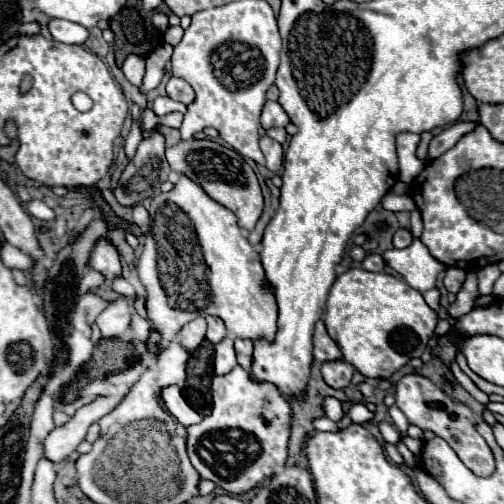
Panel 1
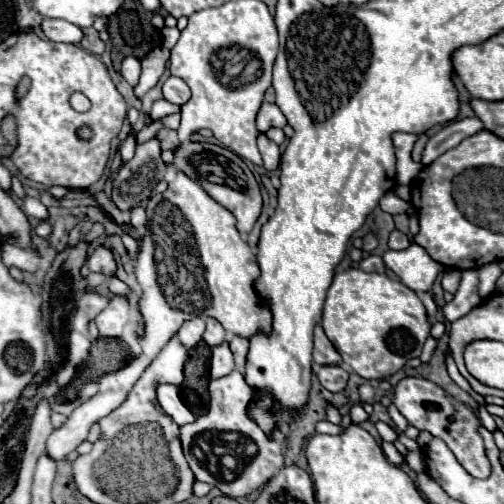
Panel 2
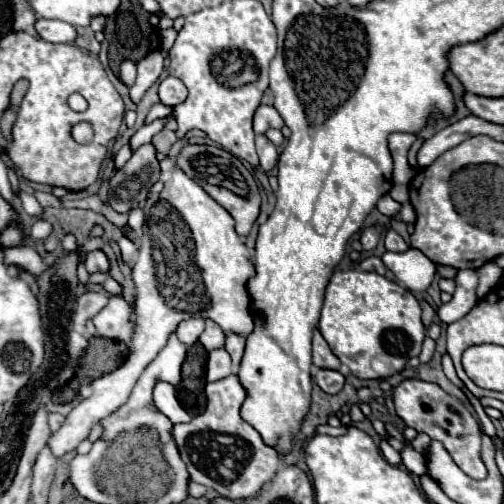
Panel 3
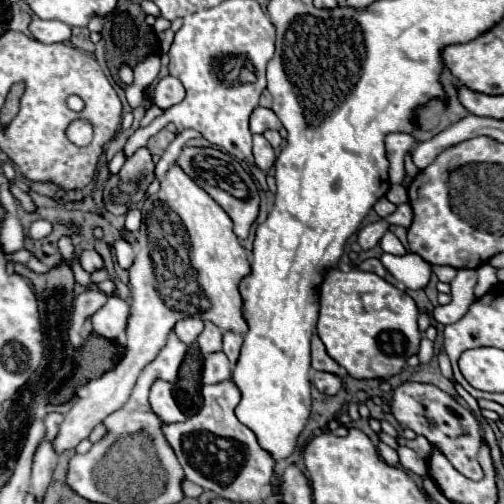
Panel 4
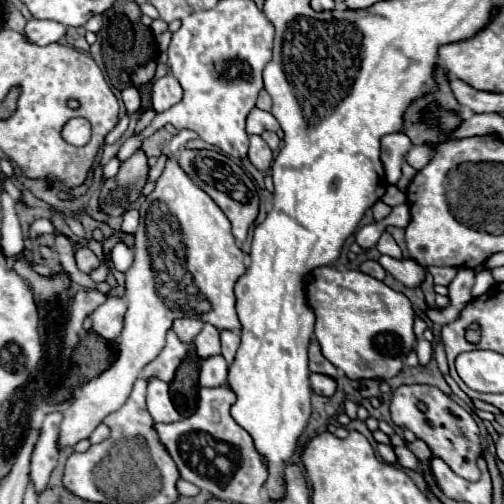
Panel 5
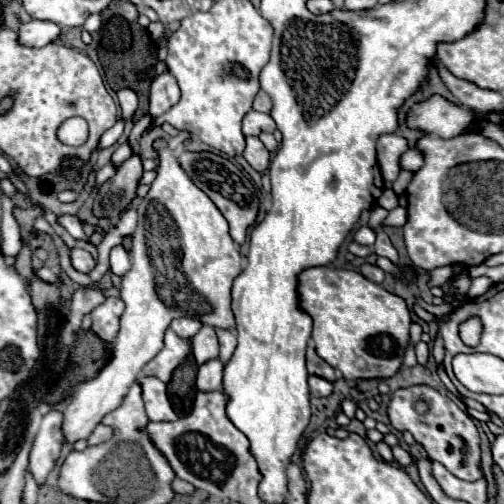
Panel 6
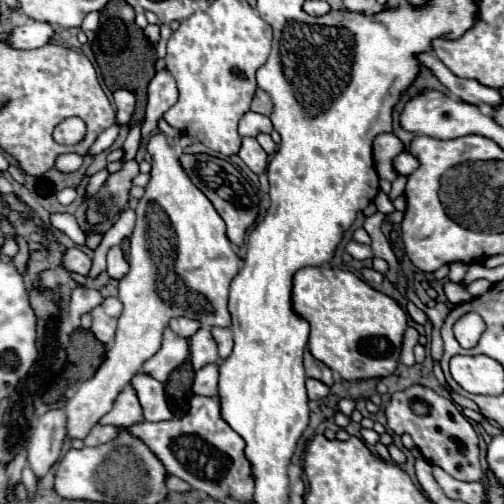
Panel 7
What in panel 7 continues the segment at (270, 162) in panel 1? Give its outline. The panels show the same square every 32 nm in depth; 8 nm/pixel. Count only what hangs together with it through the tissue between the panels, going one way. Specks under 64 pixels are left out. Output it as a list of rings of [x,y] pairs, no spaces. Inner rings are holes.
[[[242,138],[242,146],[240,146],[238,156],[242,158],[242,162],[244,162],[254,174],[266,172],[268,154],[260,148],[260,144],[256,142],[256,138]]]

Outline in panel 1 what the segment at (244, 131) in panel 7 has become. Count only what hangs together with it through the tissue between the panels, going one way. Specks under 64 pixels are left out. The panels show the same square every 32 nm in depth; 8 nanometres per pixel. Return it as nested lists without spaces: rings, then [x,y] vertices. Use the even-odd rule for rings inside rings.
[[[266,102],[264,108],[262,108],[262,114],[260,114],[260,126],[264,130],[272,128],[272,126],[288,126],[290,124],[290,118],[288,114],[282,110],[282,106],[278,102]]]

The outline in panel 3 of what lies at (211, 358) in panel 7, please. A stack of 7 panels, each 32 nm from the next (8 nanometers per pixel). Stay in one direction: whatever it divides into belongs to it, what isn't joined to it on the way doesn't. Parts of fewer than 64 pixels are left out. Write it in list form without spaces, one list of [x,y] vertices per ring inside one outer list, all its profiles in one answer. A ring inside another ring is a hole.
[[[206,320],[206,330],[200,334],[198,342],[204,346],[206,352],[210,352],[210,350],[222,348],[222,346],[224,346],[224,338],[226,338],[226,336],[224,336],[222,328],[220,328],[216,322]]]

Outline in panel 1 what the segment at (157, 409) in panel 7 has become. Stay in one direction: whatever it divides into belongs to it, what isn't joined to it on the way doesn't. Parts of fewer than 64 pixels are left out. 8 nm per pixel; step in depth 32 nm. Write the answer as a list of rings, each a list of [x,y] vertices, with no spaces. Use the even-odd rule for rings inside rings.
[[[164,386],[160,390],[160,400],[162,400],[164,408],[184,426],[198,424],[202,420],[202,416],[194,408],[190,408],[186,398],[182,396],[182,388],[180,386]]]

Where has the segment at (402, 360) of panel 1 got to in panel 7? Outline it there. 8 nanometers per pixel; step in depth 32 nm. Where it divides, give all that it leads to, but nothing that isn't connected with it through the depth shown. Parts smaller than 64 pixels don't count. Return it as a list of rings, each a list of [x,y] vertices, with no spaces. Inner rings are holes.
[[[328,264],[302,268],[292,278],[292,310],[296,316],[308,320],[310,338],[308,350],[328,368],[338,372],[344,380],[360,380],[360,378],[384,378],[396,370],[402,346],[402,334],[408,328],[408,316],[402,306],[398,306],[392,298],[374,290],[370,284],[354,276],[346,270],[334,270]]]

